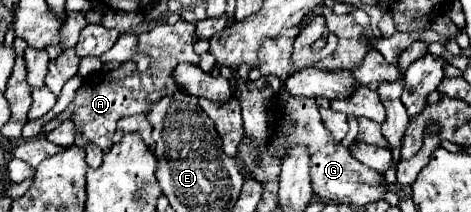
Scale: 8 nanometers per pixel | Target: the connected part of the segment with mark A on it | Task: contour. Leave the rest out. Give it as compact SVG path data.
M182 18L174 26L158 24L152 30L138 36L140 50L148 52L152 58L152 64L146 72L140 72L134 62L124 62L118 70L100 70L100 72L94 72L92 76L84 78L80 90L76 92L76 98L72 102L72 108L76 110L74 122L78 126L74 146L84 148L86 162L90 168L98 168L102 164L102 156L106 154L106 150L110 150L110 146L114 144L112 134L114 134L118 118L146 114L150 110L150 102L156 102L162 96L174 94L178 90L172 80L172 70L176 64L180 64L180 62L198 64L200 58L194 52L194 44L192 44L194 30L196 30L196 26Z

